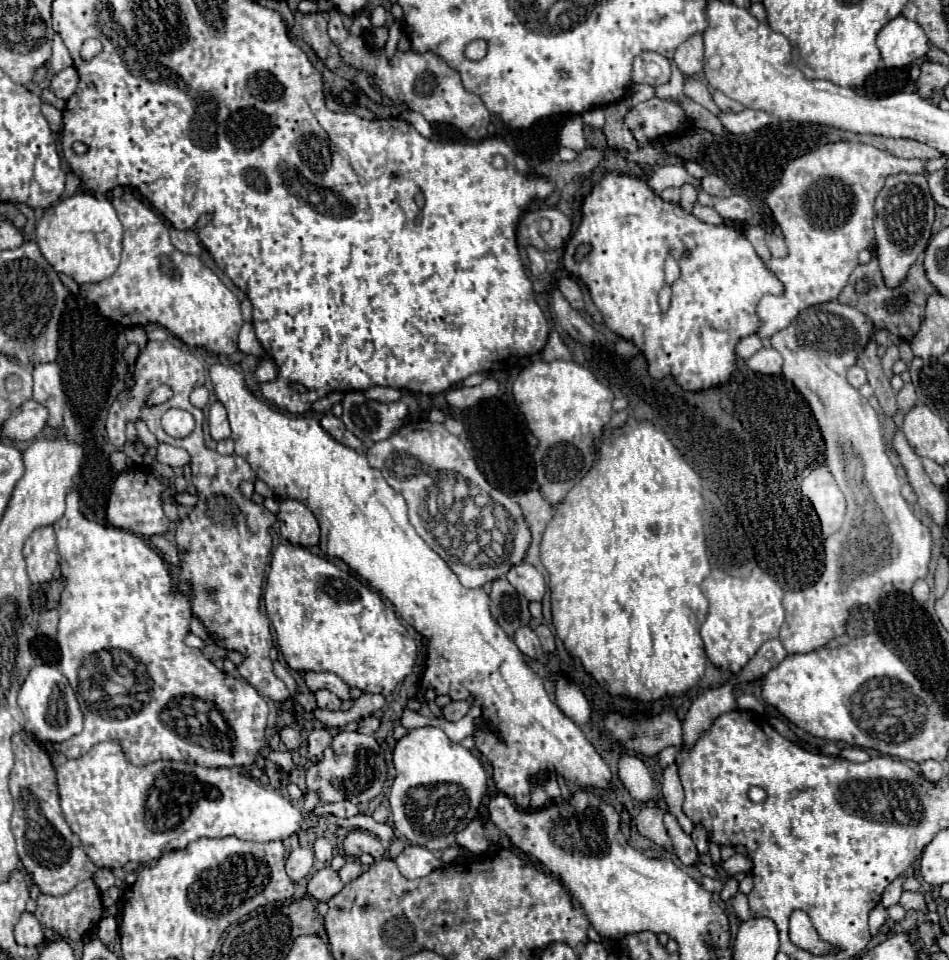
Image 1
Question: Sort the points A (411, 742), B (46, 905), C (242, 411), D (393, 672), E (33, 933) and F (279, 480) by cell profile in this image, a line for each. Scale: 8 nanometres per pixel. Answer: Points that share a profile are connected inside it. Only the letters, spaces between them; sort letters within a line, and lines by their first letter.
A
B
C F
D
E

